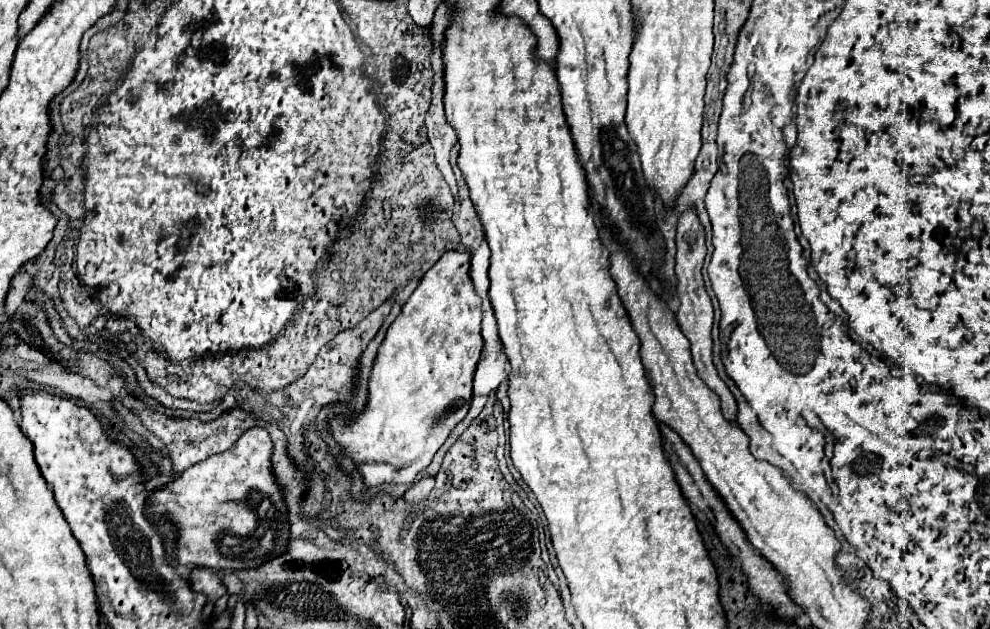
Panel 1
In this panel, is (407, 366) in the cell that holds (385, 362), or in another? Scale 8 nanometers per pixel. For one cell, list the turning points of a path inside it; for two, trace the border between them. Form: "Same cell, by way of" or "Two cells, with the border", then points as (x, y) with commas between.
Same cell, by way of (396, 368)

